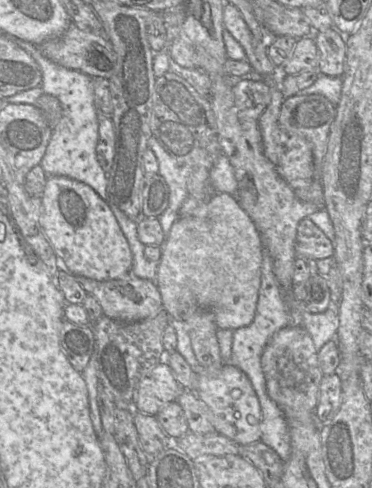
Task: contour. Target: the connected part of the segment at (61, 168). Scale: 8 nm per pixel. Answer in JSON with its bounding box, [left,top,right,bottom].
[17,40,107,201]

